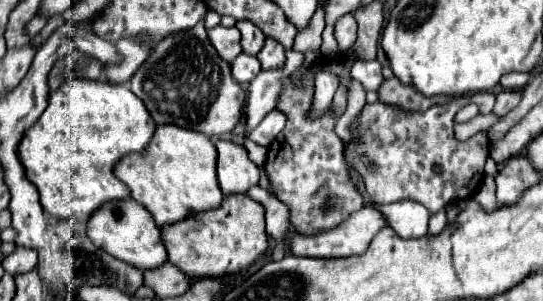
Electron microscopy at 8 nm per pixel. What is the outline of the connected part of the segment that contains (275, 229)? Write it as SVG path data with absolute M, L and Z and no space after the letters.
M253 186L253 190L249 190L249 196L253 200L259 200L265 208L265 218L267 218L267 234L277 242L271 256L273 260L279 260L285 256L285 246L287 246L287 236L291 230L291 220L289 220L289 210L287 206L275 198L269 190L261 188L261 186Z

